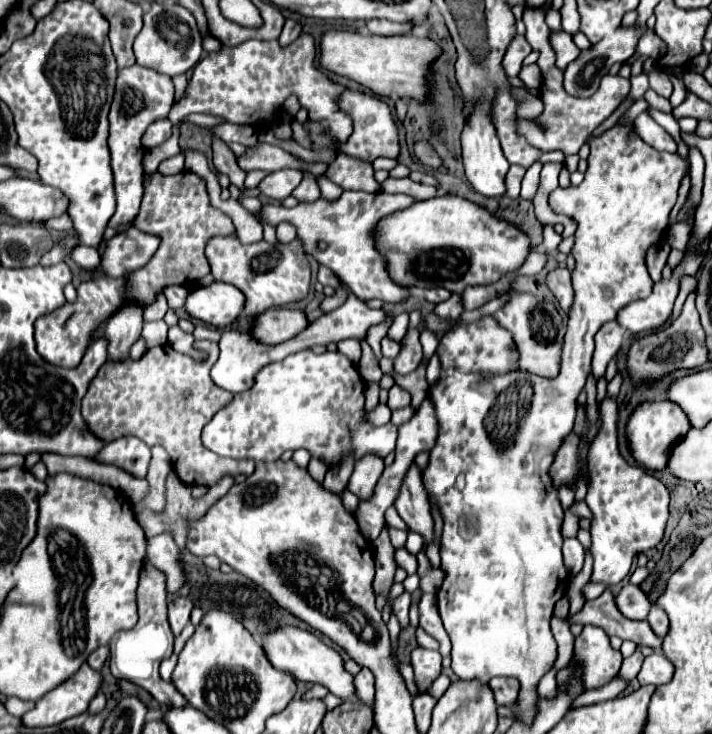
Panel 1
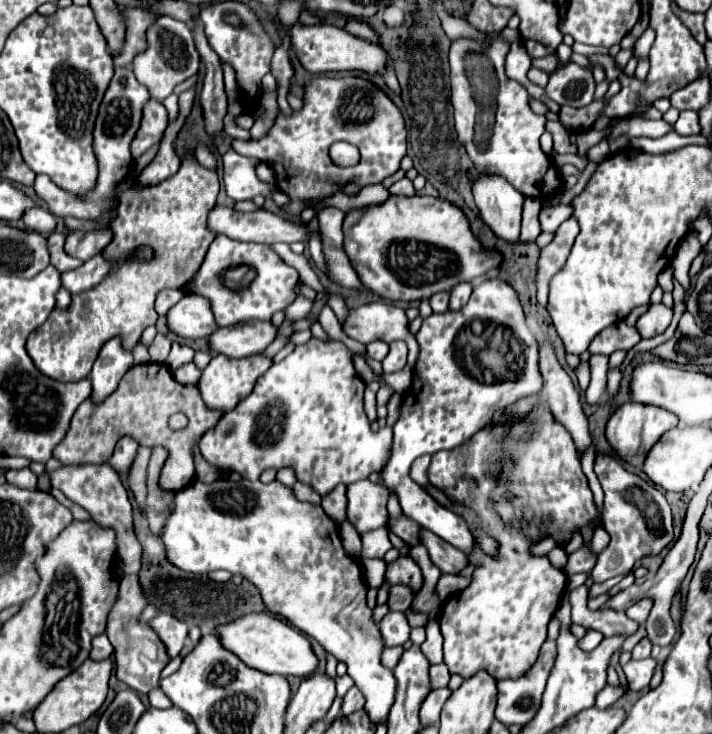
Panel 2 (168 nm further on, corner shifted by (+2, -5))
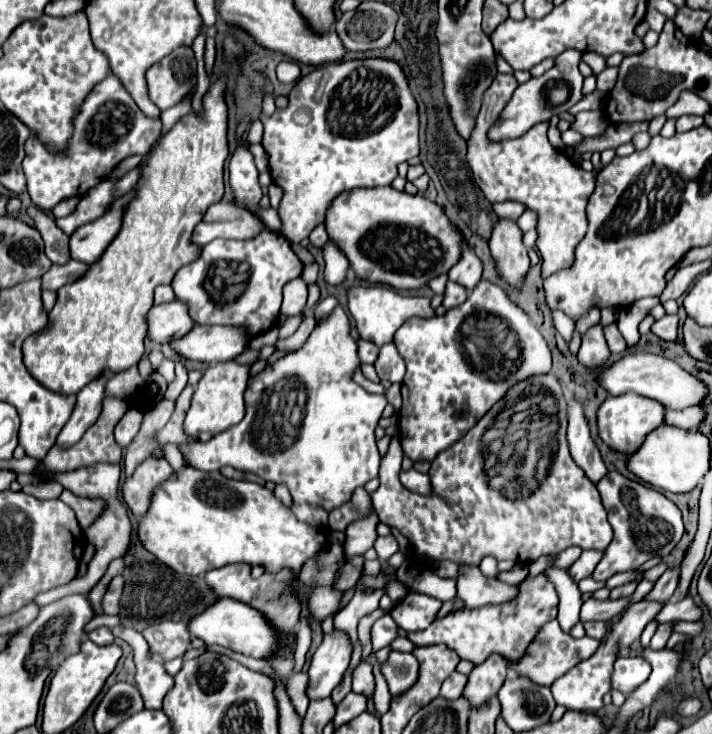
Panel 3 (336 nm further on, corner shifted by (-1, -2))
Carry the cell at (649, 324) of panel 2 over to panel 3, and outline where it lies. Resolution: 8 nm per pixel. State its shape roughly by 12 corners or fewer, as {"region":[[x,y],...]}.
{"region":[[678,316],[656,320],[652,332],[662,340],[676,340]]}

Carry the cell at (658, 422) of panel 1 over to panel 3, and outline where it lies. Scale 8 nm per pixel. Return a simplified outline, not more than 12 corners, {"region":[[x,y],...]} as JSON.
{"region":[[638,394],[610,396],[598,434],[630,456],[664,424],[664,406]]}

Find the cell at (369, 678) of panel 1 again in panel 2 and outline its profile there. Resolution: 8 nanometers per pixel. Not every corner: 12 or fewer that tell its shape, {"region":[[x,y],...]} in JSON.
{"region":[[357,687],[343,697],[343,715],[363,709],[365,699]]}

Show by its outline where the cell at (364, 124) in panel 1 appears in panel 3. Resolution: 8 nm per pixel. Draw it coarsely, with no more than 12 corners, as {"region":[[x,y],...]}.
{"region":[[392,60],[302,76],[260,113],[280,234],[418,156]]}

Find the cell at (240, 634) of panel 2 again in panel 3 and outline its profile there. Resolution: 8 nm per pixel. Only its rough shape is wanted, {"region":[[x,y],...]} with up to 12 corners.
{"region":[[220,598],[188,628],[208,646],[262,660],[284,632],[234,598]]}

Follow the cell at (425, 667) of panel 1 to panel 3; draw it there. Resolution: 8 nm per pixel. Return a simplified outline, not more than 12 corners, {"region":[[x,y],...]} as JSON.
{"region":[[390,652],[382,664],[390,694],[402,694],[416,684],[414,654]]}

